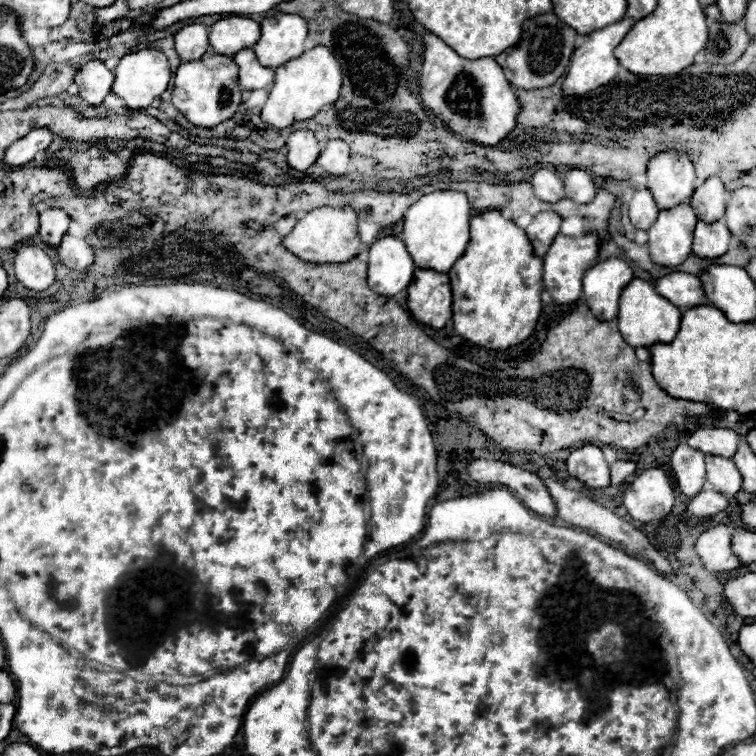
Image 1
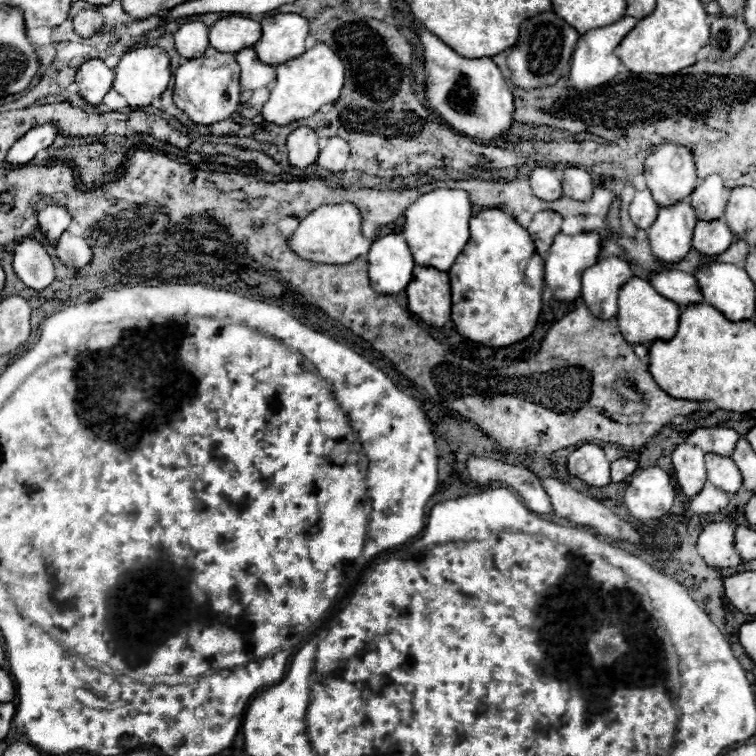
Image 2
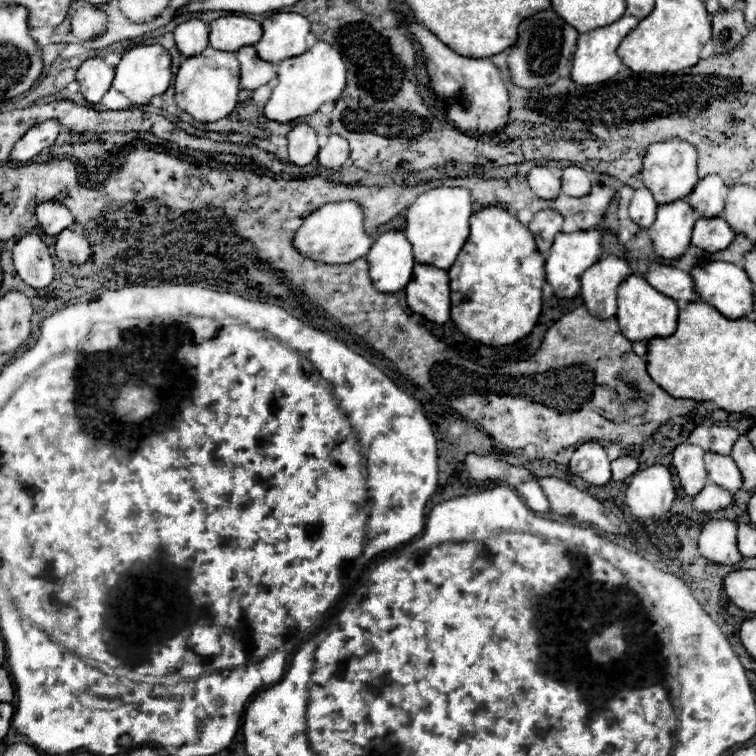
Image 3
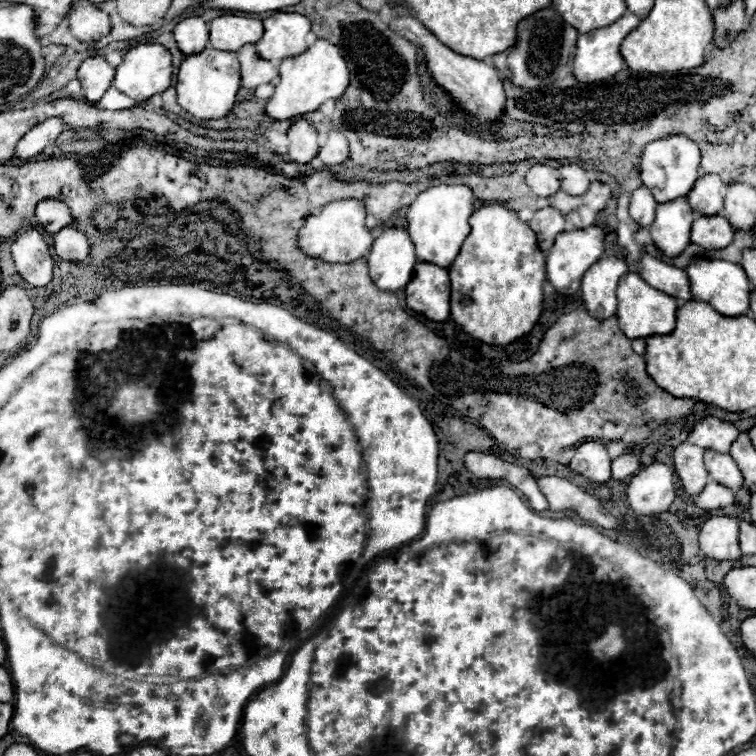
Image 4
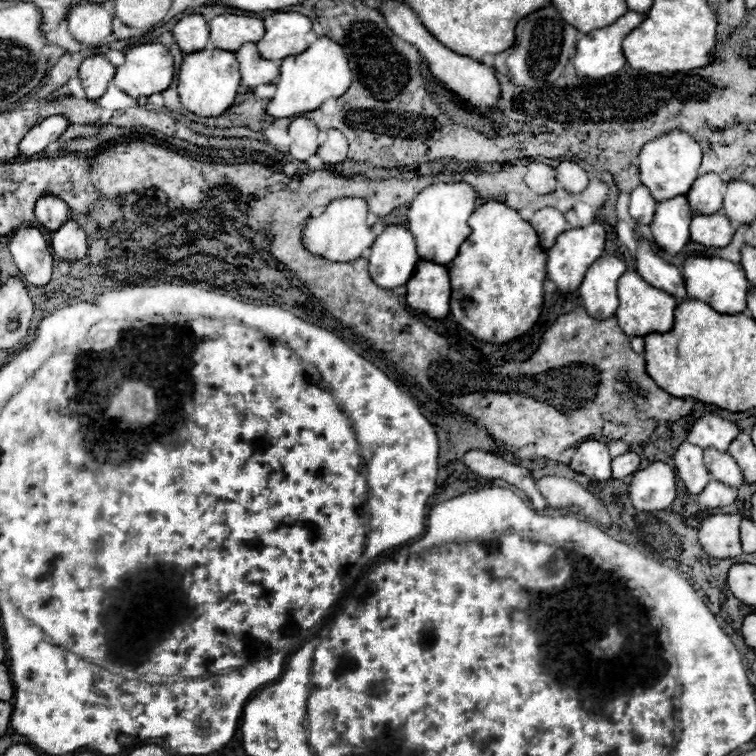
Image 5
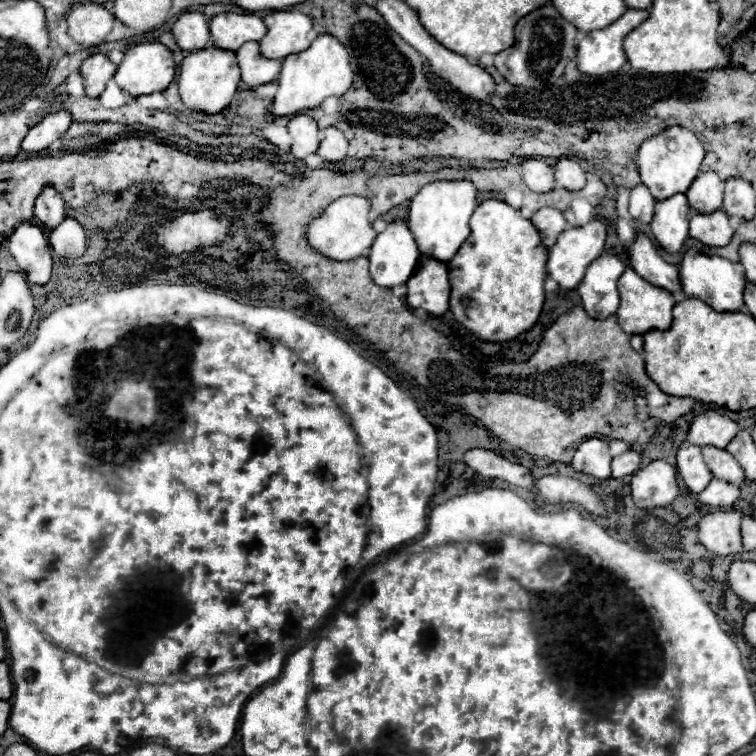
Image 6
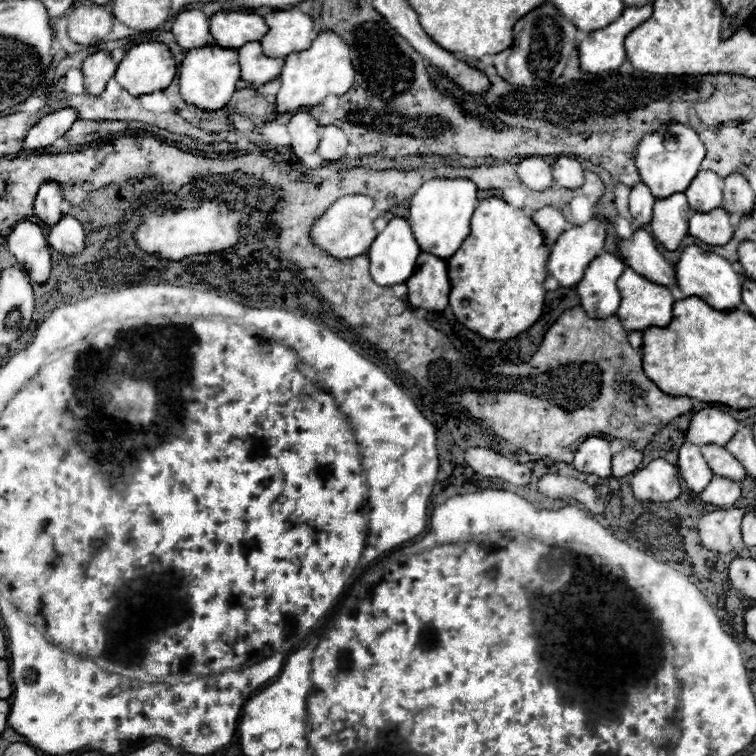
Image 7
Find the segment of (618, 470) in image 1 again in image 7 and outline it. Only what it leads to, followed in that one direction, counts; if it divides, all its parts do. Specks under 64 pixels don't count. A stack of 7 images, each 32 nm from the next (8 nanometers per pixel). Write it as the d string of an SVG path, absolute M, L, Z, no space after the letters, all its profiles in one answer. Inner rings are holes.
M628 446L624 448L620 454L616 454L612 458L612 476L614 478L622 478L632 474L638 466L642 464L642 452L638 452L636 448Z

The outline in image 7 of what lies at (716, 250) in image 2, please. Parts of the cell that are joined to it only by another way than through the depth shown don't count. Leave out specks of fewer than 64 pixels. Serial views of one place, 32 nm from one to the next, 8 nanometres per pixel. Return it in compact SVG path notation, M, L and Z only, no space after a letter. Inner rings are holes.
M716 208L706 214L696 212L690 218L688 234L710 246L724 246L730 242L734 234L734 226L730 222L730 214L724 208Z

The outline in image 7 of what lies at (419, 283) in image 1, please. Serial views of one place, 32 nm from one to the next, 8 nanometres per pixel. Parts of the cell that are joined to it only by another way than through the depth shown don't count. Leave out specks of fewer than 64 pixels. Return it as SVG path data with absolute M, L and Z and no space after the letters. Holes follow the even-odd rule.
M422 252L414 274L406 280L408 304L414 308L424 308L428 312L444 312L450 296L450 280L446 262Z

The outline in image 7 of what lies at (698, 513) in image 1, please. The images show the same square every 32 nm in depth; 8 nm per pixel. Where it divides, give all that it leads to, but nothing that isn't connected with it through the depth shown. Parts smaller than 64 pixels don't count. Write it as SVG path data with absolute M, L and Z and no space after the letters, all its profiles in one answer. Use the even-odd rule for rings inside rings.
M714 476L698 496L704 504L714 504L718 508L732 508L734 502L740 498L740 492L742 488L738 482Z

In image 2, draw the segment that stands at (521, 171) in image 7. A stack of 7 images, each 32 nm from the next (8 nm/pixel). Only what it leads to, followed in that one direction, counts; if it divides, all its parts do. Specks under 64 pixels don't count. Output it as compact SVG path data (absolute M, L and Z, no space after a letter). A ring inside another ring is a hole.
M536 168L530 174L530 186L534 190L534 194L546 202L554 202L558 198L562 198L562 180L554 170L548 168Z

